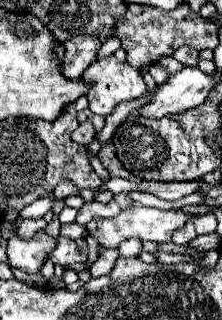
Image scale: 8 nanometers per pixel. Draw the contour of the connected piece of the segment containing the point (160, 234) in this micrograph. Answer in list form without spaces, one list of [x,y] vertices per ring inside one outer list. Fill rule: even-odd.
[[[134,203],[134,207],[126,209],[122,215],[114,217],[114,219],[94,219],[86,225],[88,235],[92,235],[100,247],[118,247],[122,241],[130,239],[130,237],[138,237],[142,241],[156,241],[156,243],[170,243],[172,233],[176,229],[182,227],[182,223],[186,223],[186,219],[192,215],[186,215],[182,211],[160,211],[154,207],[144,207],[140,203]]]

